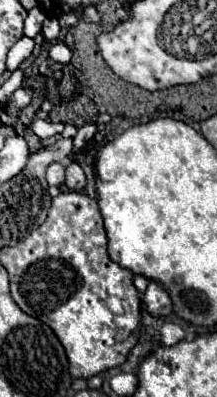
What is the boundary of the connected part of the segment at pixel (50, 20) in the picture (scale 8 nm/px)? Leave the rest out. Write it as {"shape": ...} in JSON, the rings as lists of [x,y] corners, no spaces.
{"shape":[[[47,17],[45,23],[43,23],[43,35],[45,35],[45,41],[55,41],[59,37],[59,31],[61,31],[61,25],[57,21],[57,17]]]}

